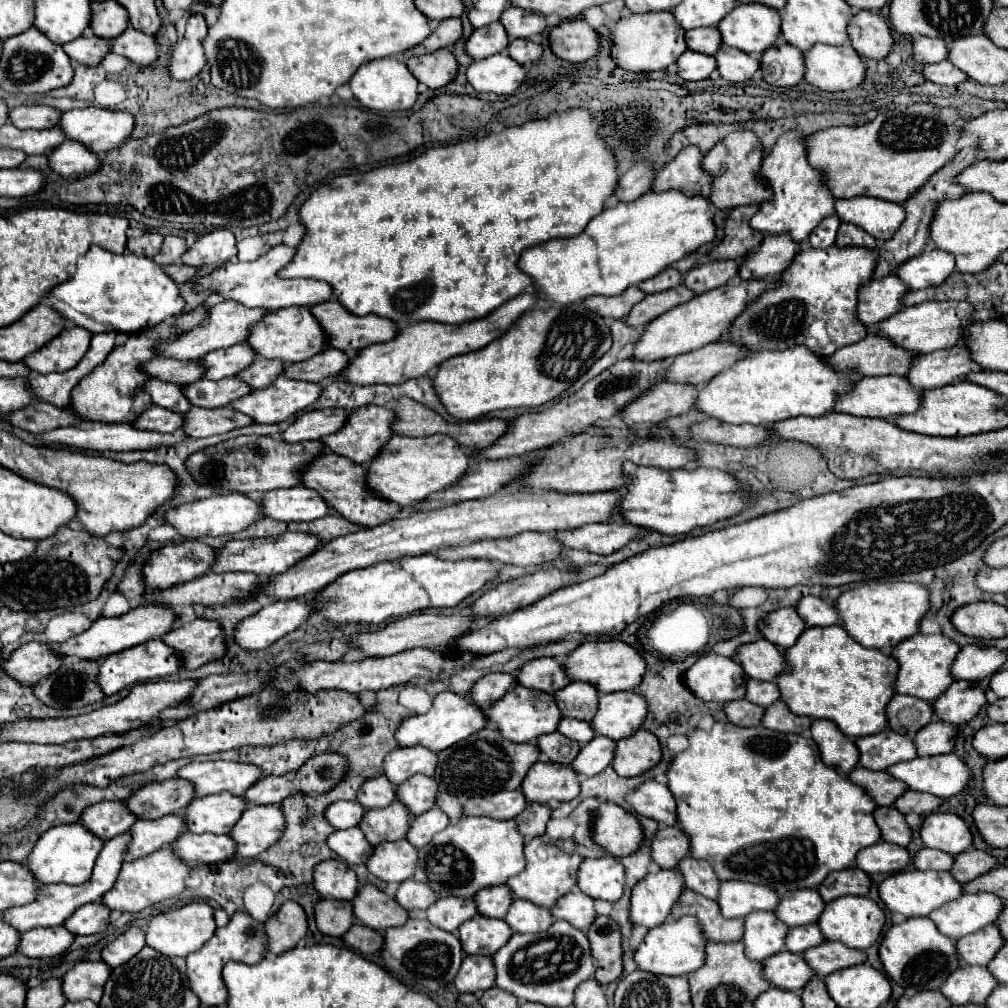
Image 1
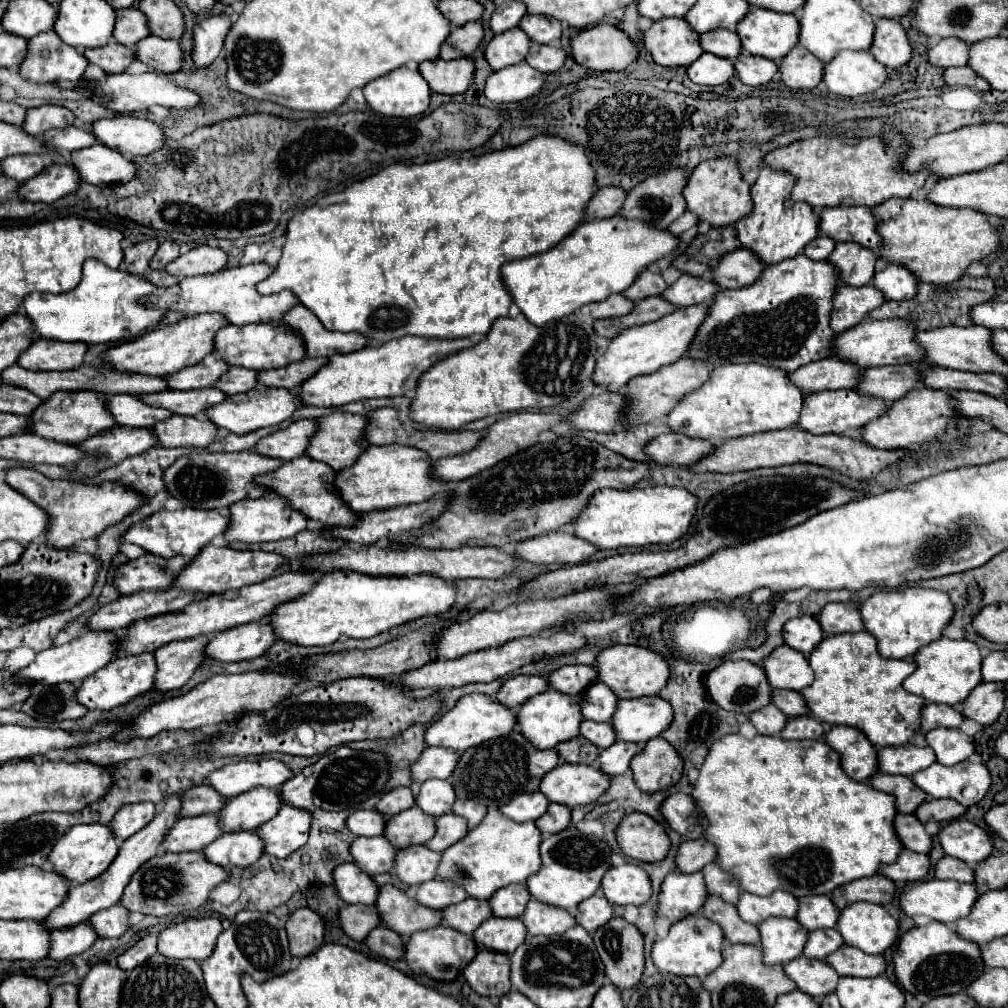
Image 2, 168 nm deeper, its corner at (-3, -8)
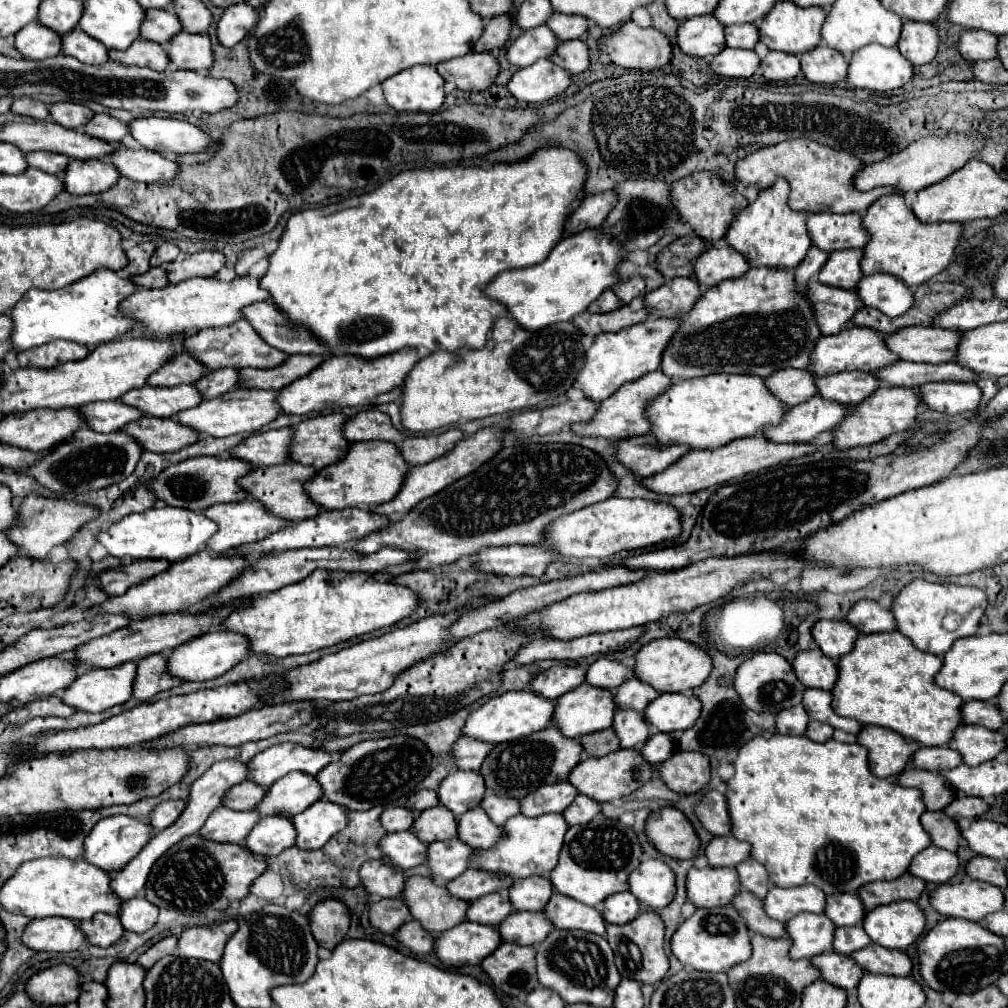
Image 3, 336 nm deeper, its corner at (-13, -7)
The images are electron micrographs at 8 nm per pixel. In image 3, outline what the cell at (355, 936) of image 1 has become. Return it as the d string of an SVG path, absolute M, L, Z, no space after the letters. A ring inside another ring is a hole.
M410 920L406 922L398 932L396 938L408 946L414 954L422 956L422 954L430 954L434 950L434 934L424 930L422 924L418 920Z

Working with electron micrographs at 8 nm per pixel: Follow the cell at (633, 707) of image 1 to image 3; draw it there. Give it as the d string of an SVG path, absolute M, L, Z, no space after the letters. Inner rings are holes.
M662 694L648 704L644 716L654 732L688 730L698 720L702 704L694 694Z

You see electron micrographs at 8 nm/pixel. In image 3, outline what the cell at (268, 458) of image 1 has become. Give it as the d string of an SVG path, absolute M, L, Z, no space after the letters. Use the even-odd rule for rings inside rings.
M200 456L200 458L190 458L178 464L170 464L154 482L150 482L150 490L158 500L164 500L168 506L174 508L186 508L194 512L202 512L208 506L220 504L220 502L238 502L246 498L246 492L242 492L236 486L236 480L246 474L252 466L236 458L226 458L218 460L212 456Z

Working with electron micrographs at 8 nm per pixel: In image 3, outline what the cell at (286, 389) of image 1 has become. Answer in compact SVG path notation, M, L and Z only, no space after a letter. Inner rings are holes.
M234 388L226 394L214 398L214 400L202 400L198 406L182 410L176 414L176 420L180 424L190 426L196 432L202 432L206 436L224 438L232 434L252 434L266 426L268 422L276 420L282 414L276 402L274 390L246 390L246 388Z

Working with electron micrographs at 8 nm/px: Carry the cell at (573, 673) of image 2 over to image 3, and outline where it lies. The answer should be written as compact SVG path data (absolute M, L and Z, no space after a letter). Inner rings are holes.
M600 658L588 668L586 682L598 688L616 690L622 682L630 680L632 676L634 676L634 670L630 666L624 666L622 662L614 662L608 658Z

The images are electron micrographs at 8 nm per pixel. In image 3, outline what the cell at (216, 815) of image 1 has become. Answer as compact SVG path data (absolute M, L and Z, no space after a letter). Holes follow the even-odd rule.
M290 772L270 786L264 800L258 804L258 812L262 816L280 814L292 818L320 798L322 798L322 786L318 786L316 776Z

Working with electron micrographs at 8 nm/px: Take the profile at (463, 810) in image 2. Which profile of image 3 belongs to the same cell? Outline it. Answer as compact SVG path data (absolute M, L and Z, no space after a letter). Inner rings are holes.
M486 794L482 804L480 804L486 814L492 818L494 824L504 826L508 818L520 814L520 802L516 798L506 798L506 796L496 796L496 794Z

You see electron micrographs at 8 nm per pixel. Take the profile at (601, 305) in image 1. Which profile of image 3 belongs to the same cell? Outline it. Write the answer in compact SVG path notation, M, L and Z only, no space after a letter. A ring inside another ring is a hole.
M604 290L602 292L602 298L598 298L598 302L592 302L588 306L588 312L612 312L612 310L618 310L622 304L620 300L614 296L612 290Z

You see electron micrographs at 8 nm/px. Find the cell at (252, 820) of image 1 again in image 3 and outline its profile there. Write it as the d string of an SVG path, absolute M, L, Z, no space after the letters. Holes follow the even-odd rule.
M318 800L304 812L292 818L298 838L296 846L306 850L322 848L332 836L348 826L348 810L334 802Z

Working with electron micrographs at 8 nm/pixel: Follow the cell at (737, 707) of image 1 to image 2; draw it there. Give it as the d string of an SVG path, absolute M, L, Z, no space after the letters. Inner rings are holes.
M768 705L760 711L754 711L750 715L750 721L760 735L778 735L780 729L786 725L786 715L778 711L774 705Z

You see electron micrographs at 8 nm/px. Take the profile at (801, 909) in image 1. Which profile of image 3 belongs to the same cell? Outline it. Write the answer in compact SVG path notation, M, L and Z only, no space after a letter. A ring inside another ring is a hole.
M832 894L826 900L824 914L836 926L856 926L864 920L864 906L856 894Z

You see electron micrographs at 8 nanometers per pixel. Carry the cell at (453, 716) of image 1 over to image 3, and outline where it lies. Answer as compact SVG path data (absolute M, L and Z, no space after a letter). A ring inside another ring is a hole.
M518 690L518 692L504 692L492 696L484 706L474 710L464 726L464 736L474 736L484 742L510 742L514 738L530 736L538 730L544 730L552 724L556 710L556 700L546 700L540 694L534 694L532 690Z

